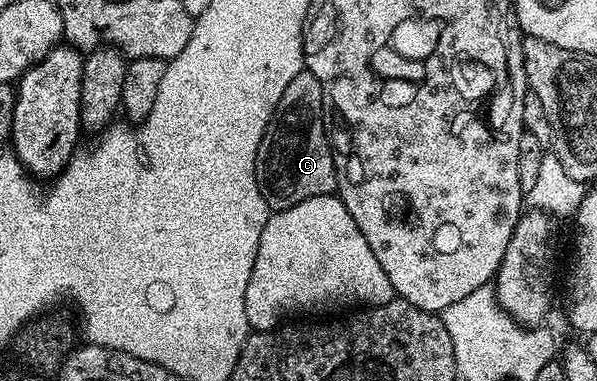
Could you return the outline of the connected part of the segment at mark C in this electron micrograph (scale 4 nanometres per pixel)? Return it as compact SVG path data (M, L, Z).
M308 71L300 72L280 95L270 126L256 155L258 186L270 211L287 209L304 199L329 197L337 190L338 172L330 148L328 125L324 120L324 94L320 79Z

